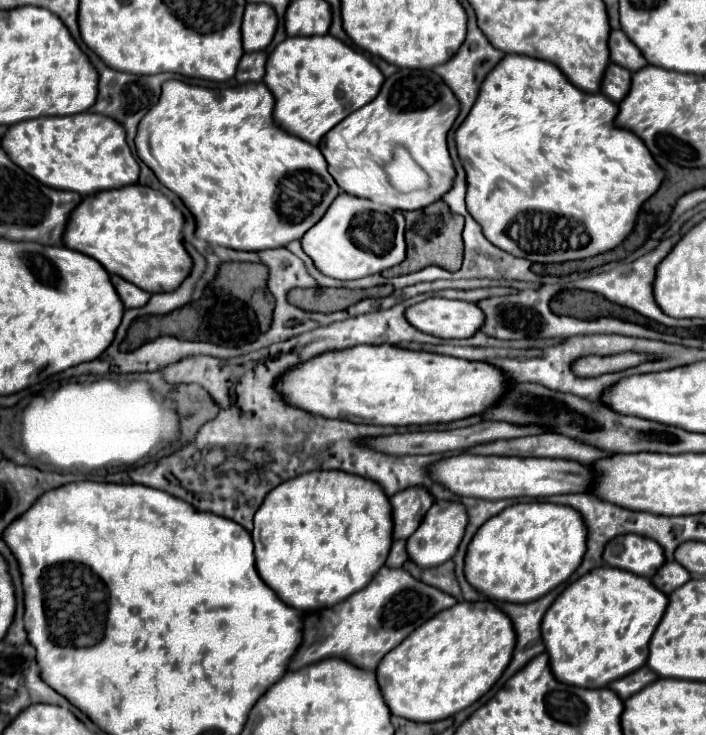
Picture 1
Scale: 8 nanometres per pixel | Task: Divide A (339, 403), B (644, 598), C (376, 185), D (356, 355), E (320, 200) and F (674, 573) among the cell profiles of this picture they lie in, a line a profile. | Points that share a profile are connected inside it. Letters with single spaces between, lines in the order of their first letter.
A D
B
C
E
F

